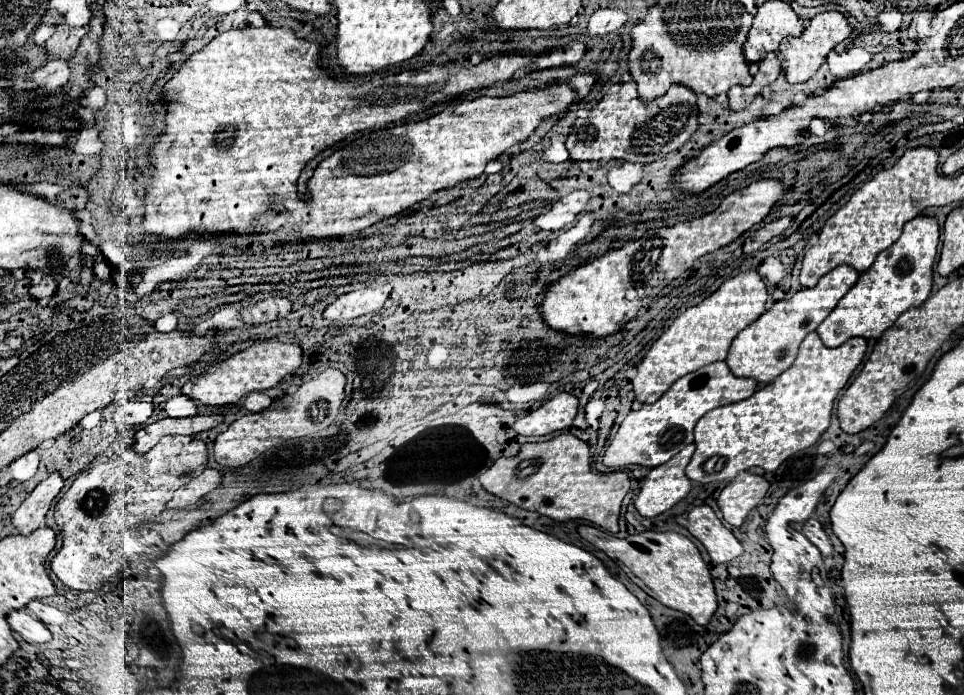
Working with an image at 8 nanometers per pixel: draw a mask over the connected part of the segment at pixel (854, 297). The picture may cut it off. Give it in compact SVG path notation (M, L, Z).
M918 215L908 221L902 229L902 235L896 243L884 249L872 267L864 271L856 285L838 301L832 313L818 325L816 333L820 335L826 347L838 347L850 337L878 339L894 321L910 307L920 307L932 291L932 265L936 259L940 241L940 227L934 217Z

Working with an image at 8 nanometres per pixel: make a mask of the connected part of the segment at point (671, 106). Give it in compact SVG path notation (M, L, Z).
M628 81L618 85L616 91L604 95L588 117L578 119L572 133L566 139L566 149L572 161L594 161L608 163L612 159L632 163L652 163L668 153L684 147L698 129L698 107L696 95L686 85L672 85L664 97L656 101L640 101L636 83Z

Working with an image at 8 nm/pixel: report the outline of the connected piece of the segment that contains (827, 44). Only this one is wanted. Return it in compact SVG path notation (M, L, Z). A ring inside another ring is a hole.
M822 11L818 13L814 19L810 19L802 31L800 37L786 37L780 43L780 55L784 59L784 73L788 83L802 83L808 81L818 67L826 61L826 55L840 43L844 41L848 35L852 33L852 27L848 25L848 19L838 13L838 11Z

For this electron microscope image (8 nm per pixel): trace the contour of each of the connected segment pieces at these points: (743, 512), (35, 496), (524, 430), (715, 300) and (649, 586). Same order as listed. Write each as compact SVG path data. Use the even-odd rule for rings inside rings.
M742 471L722 489L718 497L718 507L722 511L724 521L728 521L732 527L740 527L746 515L764 499L766 491L768 481L764 477Z
M54 471L50 477L40 481L34 491L20 503L12 515L12 525L20 535L30 535L34 529L44 525L44 515L50 509L54 497L60 493L62 485L64 479L58 471Z
M558 393L538 409L526 413L514 423L520 435L548 435L560 429L568 429L578 411L578 399L572 393Z
M750 269L738 273L736 277L726 279L718 291L714 291L700 305L686 309L674 323L654 341L646 357L638 365L638 375L632 379L634 395L640 403L654 403L662 397L662 393L686 373L692 373L708 363L724 361L732 339L748 327L754 319L758 319L766 311L768 291L758 275L758 271Z
M580 525L578 533L594 547L604 551L610 559L626 565L628 571L636 579L640 579L640 583L646 587L648 595L658 599L662 605L690 615L698 625L708 625L708 621L716 611L716 593L712 585L712 575L698 547L686 535L674 531L666 531L666 533L642 531L638 535L618 539L608 533L600 535L598 529L592 525Z

